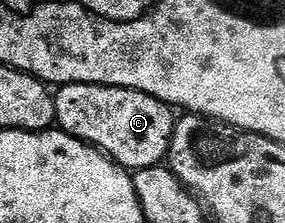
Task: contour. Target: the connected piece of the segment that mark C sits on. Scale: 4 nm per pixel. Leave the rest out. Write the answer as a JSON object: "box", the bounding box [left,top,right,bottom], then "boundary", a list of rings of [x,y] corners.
{"box":[54,82,177,172],"boundary":[[[71,82],[68,86],[59,86],[54,95],[55,121],[58,129],[103,151],[117,165],[134,172],[158,166],[166,159],[177,121],[176,115],[171,115],[174,114],[172,107],[167,103],[140,90],[126,90],[120,86],[96,86],[93,82]]]}

